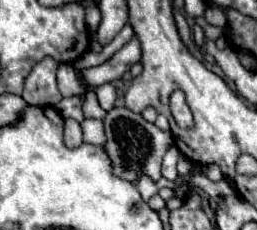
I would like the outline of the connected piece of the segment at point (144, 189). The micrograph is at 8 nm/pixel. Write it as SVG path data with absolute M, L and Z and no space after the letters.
M141 175L139 181L137 181L137 189L139 189L139 193L145 201L149 201L161 187L169 187L169 185L175 185L175 183L163 179L163 177L159 179L159 183L151 183L151 179L147 179L147 175Z

